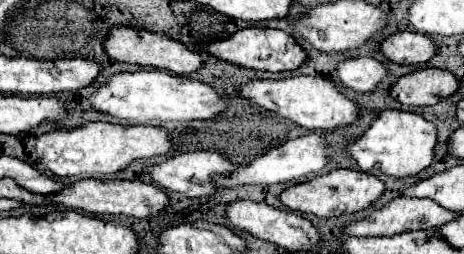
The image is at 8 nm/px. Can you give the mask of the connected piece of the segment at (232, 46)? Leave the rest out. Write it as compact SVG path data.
M243 28L237 30L235 36L229 36L225 40L213 40L207 42L203 48L203 54L209 54L217 60L225 60L229 64L237 64L243 68L253 68L253 70L269 70L269 72L283 72L283 70L295 70L299 68L307 54L303 48L283 30L275 28Z

